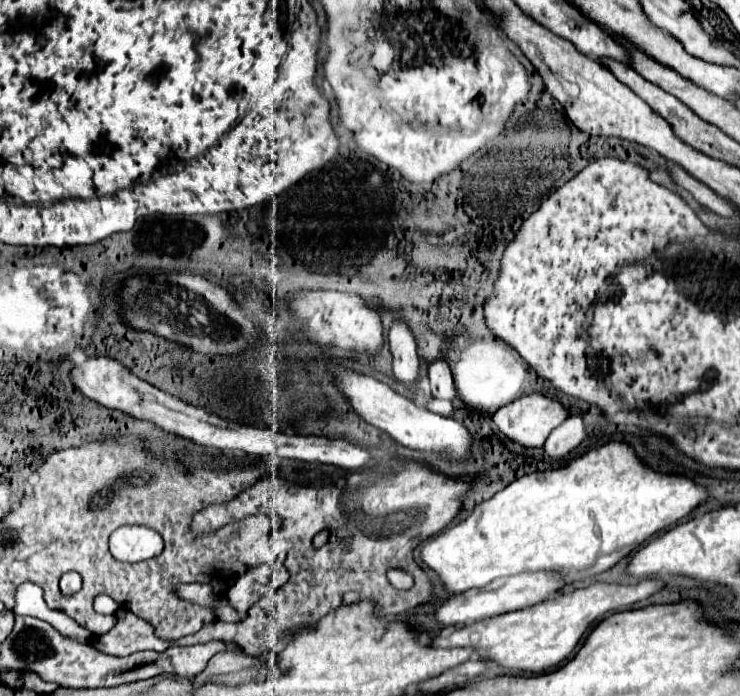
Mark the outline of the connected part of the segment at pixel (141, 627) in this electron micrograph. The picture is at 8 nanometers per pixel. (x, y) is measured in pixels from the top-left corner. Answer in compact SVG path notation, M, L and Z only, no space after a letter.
M118 609L116 619L116 625L108 633L98 635L96 641L92 641L94 647L106 655L126 657L134 651L163 652L174 645L174 641L156 639L153 627L143 619L134 617L128 609Z

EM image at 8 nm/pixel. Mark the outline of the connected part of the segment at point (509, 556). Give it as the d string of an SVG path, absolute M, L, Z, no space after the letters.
M608 443L574 459L566 467L536 471L514 479L492 499L476 505L464 521L428 537L422 543L420 559L438 575L446 593L464 593L474 587L484 587L498 577L534 571L554 571L562 575L564 583L574 583L614 567L644 543L644 539L686 517L706 497L706 489L694 481L654 473L638 461L628 445Z

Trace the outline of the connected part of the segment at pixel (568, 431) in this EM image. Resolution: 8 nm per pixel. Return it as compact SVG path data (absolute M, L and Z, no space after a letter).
M568 417L562 425L558 425L550 435L548 441L544 443L544 453L552 459L560 459L564 455L568 455L572 449L576 449L582 439L586 437L584 433L584 425L582 425L582 417Z

